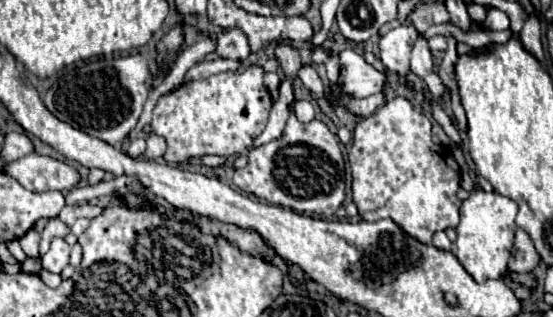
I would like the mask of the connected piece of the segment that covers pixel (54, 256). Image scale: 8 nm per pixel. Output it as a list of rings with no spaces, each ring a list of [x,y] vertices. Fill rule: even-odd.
[[[52,239],[50,251],[42,257],[42,269],[50,273],[60,273],[70,261],[70,245],[64,239]]]

